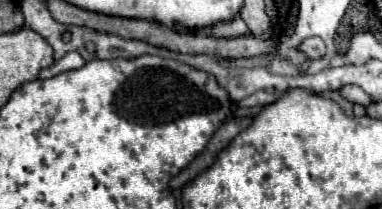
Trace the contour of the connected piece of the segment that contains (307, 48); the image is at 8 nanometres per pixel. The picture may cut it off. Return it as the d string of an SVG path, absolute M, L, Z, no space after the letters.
M308 37L308 39L304 39L304 41L298 45L298 49L300 49L308 59L320 59L320 57L324 55L324 51L326 51L324 41L322 41L320 37Z

